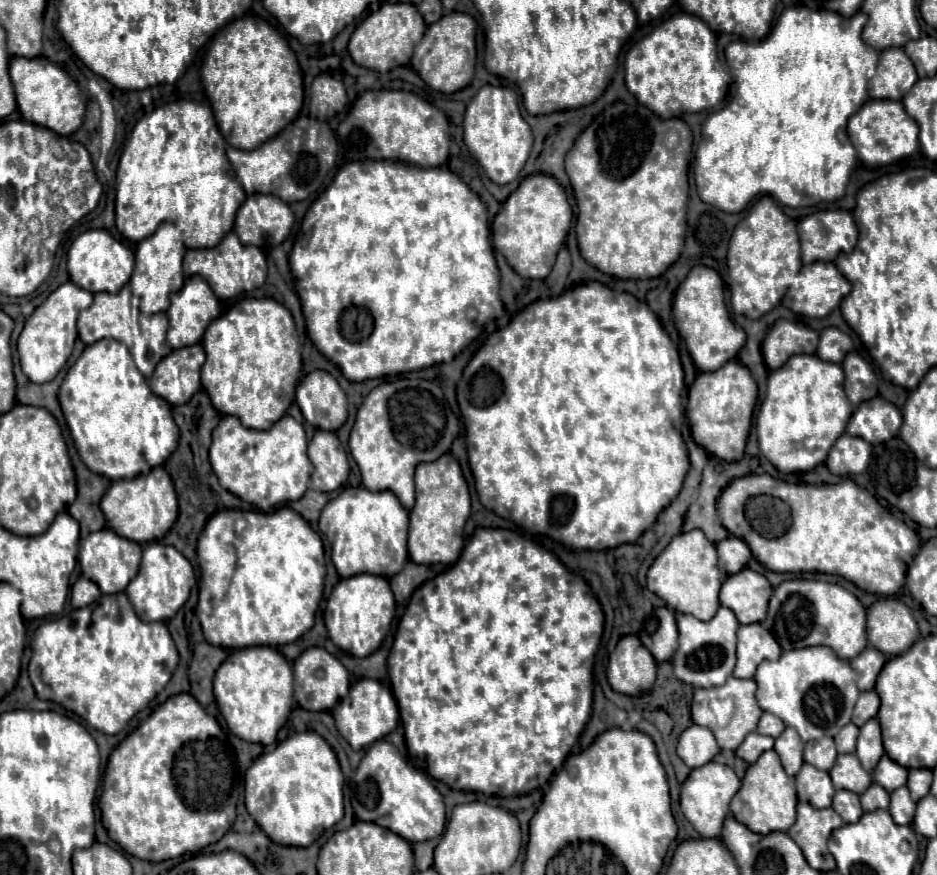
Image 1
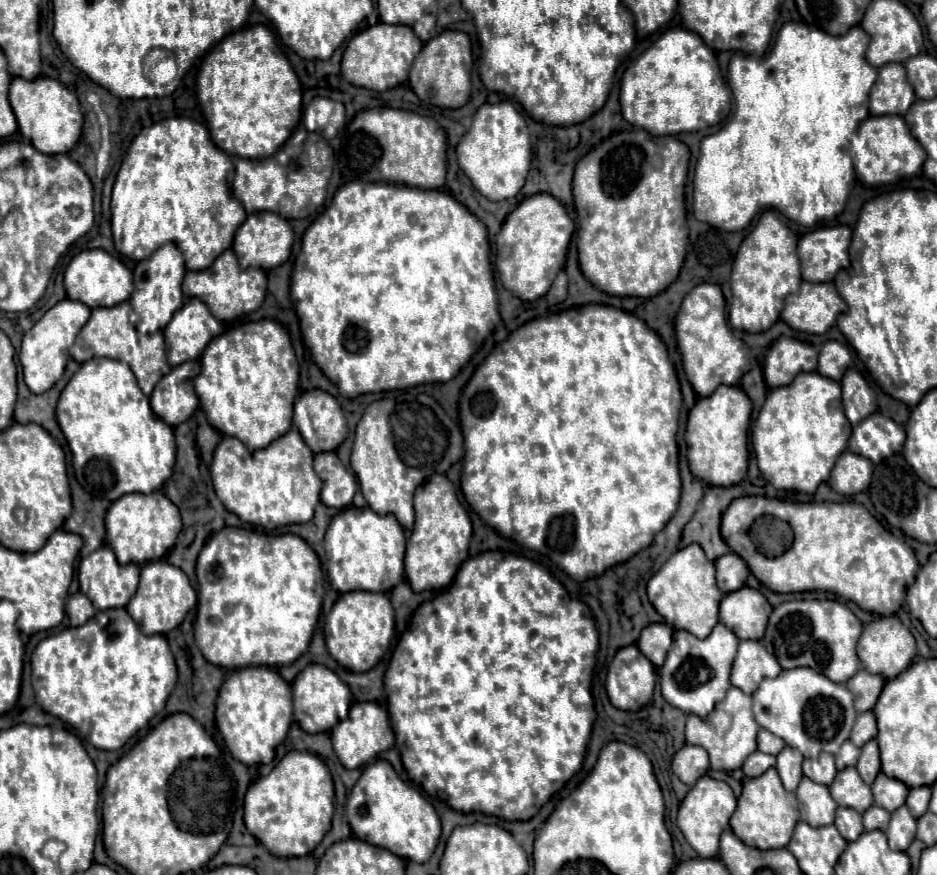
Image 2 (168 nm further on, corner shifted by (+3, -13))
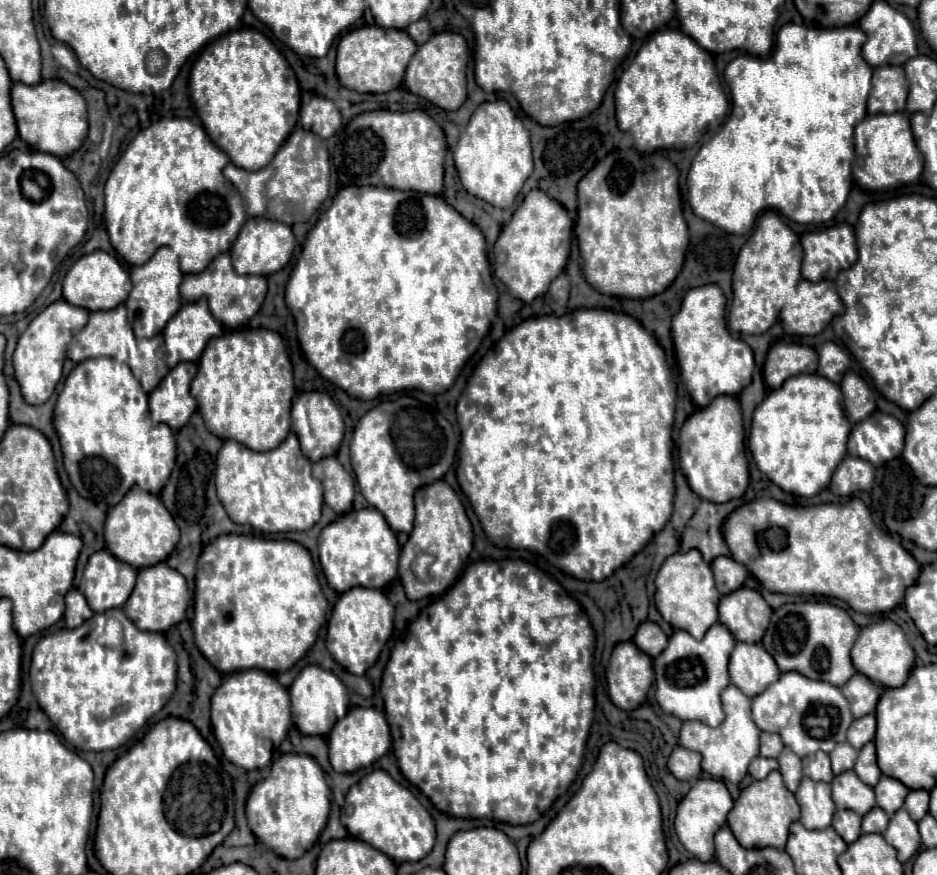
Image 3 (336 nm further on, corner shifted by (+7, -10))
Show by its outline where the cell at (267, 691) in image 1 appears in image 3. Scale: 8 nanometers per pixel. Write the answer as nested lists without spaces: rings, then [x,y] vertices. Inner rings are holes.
[[[261,669],[229,673],[211,699],[211,725],[223,755],[233,765],[243,769],[261,769],[271,761],[273,751],[281,745],[289,731],[289,691],[281,687],[271,673]]]

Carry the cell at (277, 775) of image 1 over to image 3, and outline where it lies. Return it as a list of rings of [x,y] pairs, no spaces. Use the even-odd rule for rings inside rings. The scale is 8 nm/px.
[[[285,753],[271,765],[269,775],[253,785],[245,803],[247,823],[265,847],[273,849],[279,857],[297,859],[317,841],[325,827],[331,807],[329,797],[331,789],[325,773],[311,755]]]

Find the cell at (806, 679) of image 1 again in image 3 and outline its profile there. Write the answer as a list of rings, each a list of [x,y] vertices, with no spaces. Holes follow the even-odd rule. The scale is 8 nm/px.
[[[781,673],[779,681],[767,685],[767,689],[753,697],[753,721],[761,731],[777,733],[787,747],[799,757],[807,757],[817,751],[831,753],[837,743],[845,741],[847,727],[853,721],[847,697],[841,689],[827,681],[811,681],[801,673]]]

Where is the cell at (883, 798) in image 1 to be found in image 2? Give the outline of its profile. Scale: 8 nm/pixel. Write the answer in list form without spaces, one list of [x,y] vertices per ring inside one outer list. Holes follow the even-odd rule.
[[[871,806],[865,814],[863,814],[863,826],[865,830],[887,830],[887,820],[891,818],[891,814],[885,808],[879,806]]]

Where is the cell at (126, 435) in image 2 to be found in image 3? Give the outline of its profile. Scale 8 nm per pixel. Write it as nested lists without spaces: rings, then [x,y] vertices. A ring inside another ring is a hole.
[[[111,357],[87,359],[87,361],[83,361],[83,363],[79,363],[79,365],[69,373],[69,377],[65,379],[63,391],[61,391],[59,397],[57,397],[57,405],[55,405],[55,429],[57,429],[59,439],[61,439],[63,461],[65,461],[65,469],[67,469],[67,473],[69,473],[69,479],[71,479],[71,483],[73,483],[73,487],[79,491],[81,497],[91,499],[91,501],[95,501],[95,503],[101,503],[101,501],[103,501],[105,505],[113,507],[113,505],[117,505],[117,503],[121,501],[121,497],[123,497],[133,485],[141,487],[143,491],[149,491],[149,493],[157,495],[157,493],[163,489],[165,481],[169,479],[171,469],[175,467],[175,435],[173,435],[173,431],[171,431],[167,425],[153,425],[153,421],[151,421],[151,417],[149,417],[149,409],[147,409],[147,395],[143,393],[139,381],[133,377],[129,365],[119,363],[119,361],[111,359]]]

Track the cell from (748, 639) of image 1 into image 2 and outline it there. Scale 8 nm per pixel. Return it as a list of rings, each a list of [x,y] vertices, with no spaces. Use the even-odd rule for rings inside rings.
[[[757,640],[739,642],[739,650],[731,670],[733,686],[741,688],[745,694],[753,694],[763,678],[775,678],[779,674],[781,674],[779,662],[763,648],[761,642]]]

